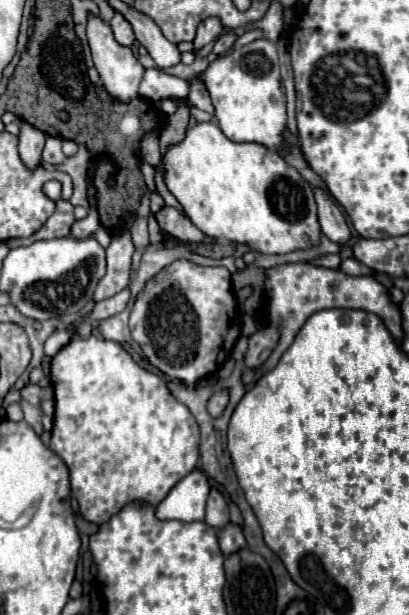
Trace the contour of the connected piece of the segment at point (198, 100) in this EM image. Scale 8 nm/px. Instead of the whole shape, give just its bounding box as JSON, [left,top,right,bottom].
[182,75,214,113]

